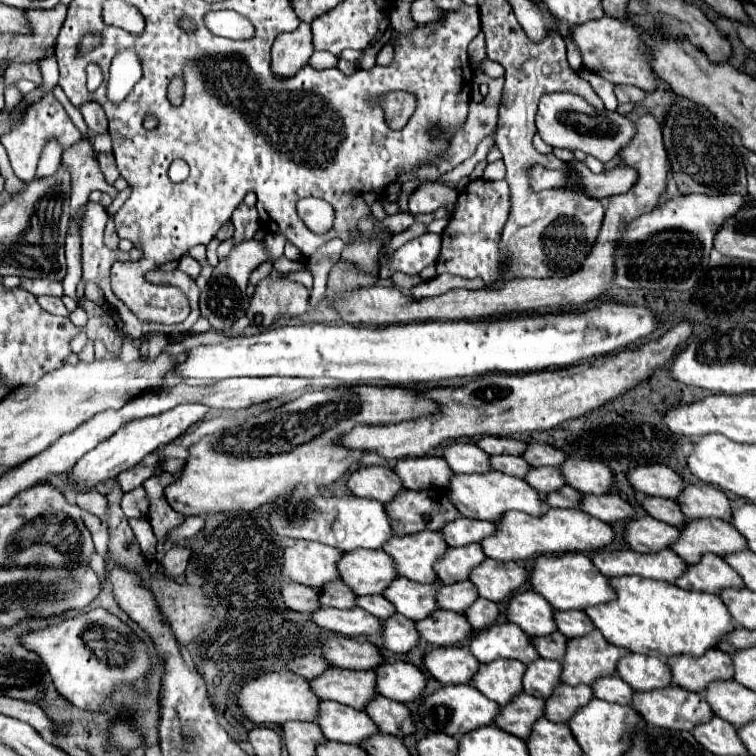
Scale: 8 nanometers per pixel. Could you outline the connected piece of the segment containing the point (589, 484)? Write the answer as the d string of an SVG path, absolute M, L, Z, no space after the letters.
M568 459L562 465L566 483L574 489L580 489L582 493L594 493L594 495L606 495L614 485L614 473L608 465L602 461L592 459Z

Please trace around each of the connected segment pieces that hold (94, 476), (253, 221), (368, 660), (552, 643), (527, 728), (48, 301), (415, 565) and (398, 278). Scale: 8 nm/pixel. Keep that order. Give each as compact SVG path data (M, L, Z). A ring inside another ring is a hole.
M178 405L172 411L164 411L156 417L144 417L144 419L138 419L138 421L130 421L128 425L124 425L124 429L120 429L120 433L114 433L112 437L108 437L108 441L102 441L96 449L86 453L68 471L68 481L78 485L78 487L80 485L82 487L94 487L98 483L116 479L122 471L138 465L148 453L152 453L152 451L168 445L176 437L180 437L190 425L204 419L206 413L208 413L208 407L204 407L204 405Z
M244 203L238 205L236 213L232 215L235 231L233 235L233 247L238 243L250 240L254 237L254 231L260 227L260 219L256 213L256 207L246 207Z
M346 637L328 639L322 645L322 653L334 667L342 669L368 671L386 663L382 651L376 645L360 639L346 639Z
M560 631L548 635L548 637L536 637L534 645L540 653L542 659L556 659L562 661L566 655L566 647L568 647L568 637L564 637Z
M522 693L520 697L516 697L516 701L512 701L512 705L502 707L496 725L520 739L528 739L532 733L532 725L542 717L544 701L540 701L538 697L530 697L528 693Z
M42 295L42 297L36 297L36 299L38 299L40 307L46 309L48 313L62 315L62 317L68 317L68 315L70 315L70 311L64 307L64 303L62 303L60 297L46 297L46 295Z
M424 531L404 537L396 535L384 545L384 551L394 557L396 569L402 577L418 583L432 583L438 579L434 565L448 551L448 543L444 533Z
M394 273L392 277L390 277L390 281L398 287L398 289L404 289L404 291L408 291L410 287L414 287L414 285L418 285L422 279L418 277L418 275L406 275L406 273Z

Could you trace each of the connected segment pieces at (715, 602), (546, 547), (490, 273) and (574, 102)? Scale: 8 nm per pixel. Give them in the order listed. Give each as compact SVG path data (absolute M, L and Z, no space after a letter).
M614 577L610 585L616 589L618 599L596 605L592 609L584 609L584 613L592 619L592 623L602 631L606 641L618 647L626 647L632 653L642 653L650 657L660 657L660 659L670 659L676 655L690 655L690 657L702 657L708 649L718 647L720 639L726 637L736 629L728 607L718 595L712 593L698 593L698 591L686 591L680 589L678 585L672 583L662 583L662 581L648 581L642 577Z
M548 509L544 517L532 517L528 513L512 511L504 515L504 521L498 523L500 533L496 537L490 537L488 541L482 541L484 553L488 553L490 559L498 561L526 561L536 559L540 555L562 555L562 553L596 553L598 549L604 549L606 545L614 543L614 529L580 511L580 509Z
M474 179L458 195L448 227L442 233L442 253L438 257L438 273L450 273L460 277L480 277L486 283L494 283L498 277L500 255L498 241L502 227L510 211L510 191L506 181L486 181Z
M546 93L538 105L536 127L544 143L572 151L580 149L600 159L602 163L616 157L636 135L636 123L630 117L608 109L596 111L592 105L588 105L584 99L580 99L574 93Z

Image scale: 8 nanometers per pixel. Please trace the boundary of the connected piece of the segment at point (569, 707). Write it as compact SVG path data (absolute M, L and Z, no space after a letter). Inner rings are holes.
M558 685L556 693L546 701L546 719L554 723L568 723L580 705L588 705L594 699L590 685Z

